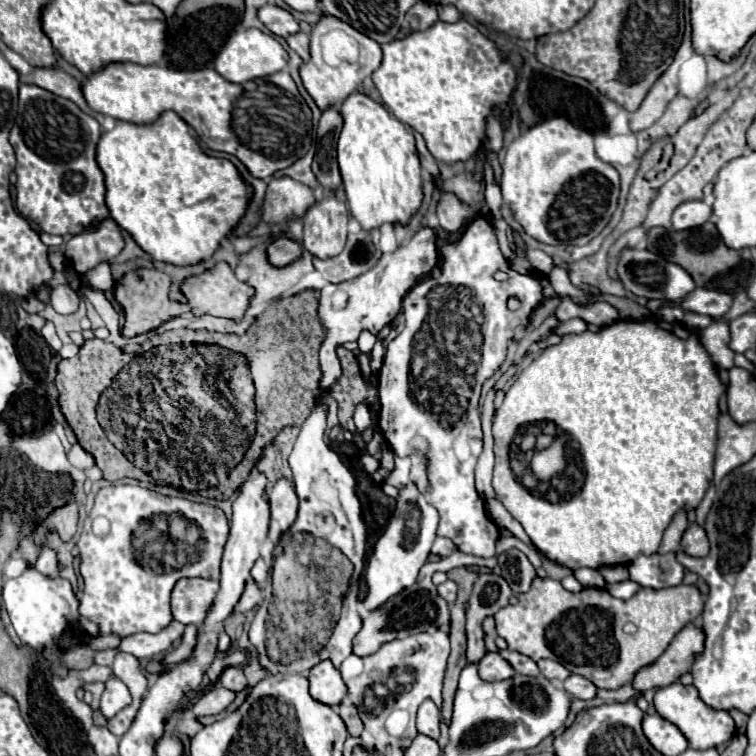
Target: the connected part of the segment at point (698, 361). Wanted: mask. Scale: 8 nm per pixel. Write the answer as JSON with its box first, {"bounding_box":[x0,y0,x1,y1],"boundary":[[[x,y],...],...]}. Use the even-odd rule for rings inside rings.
{"bounding_box":[493,316,725,570],"boundary":[[[653,316],[653,320],[643,320],[643,322],[633,322],[633,320],[617,320],[609,326],[599,328],[597,332],[585,330],[583,334],[567,334],[563,340],[555,346],[545,348],[545,352],[535,358],[511,384],[511,388],[505,392],[505,398],[497,410],[497,416],[493,418],[493,438],[495,438],[495,472],[493,472],[493,488],[497,492],[499,502],[509,510],[509,514],[521,522],[533,544],[541,550],[547,552],[551,560],[555,560],[561,566],[567,566],[571,570],[575,568],[597,568],[601,564],[613,566],[613,564],[629,564],[635,560],[639,554],[655,554],[659,548],[663,530],[669,526],[671,518],[679,510],[691,510],[697,508],[701,502],[705,490],[711,484],[713,478],[713,460],[715,460],[715,446],[717,446],[717,418],[719,418],[719,396],[725,392],[725,384],[719,380],[717,368],[707,354],[705,346],[701,344],[699,336],[685,328],[683,324],[669,324],[661,320],[659,316]],[[539,420],[551,420],[563,430],[573,444],[577,446],[577,460],[569,460],[569,470],[573,472],[573,488],[571,488],[571,498],[563,498],[559,502],[549,502],[545,498],[539,498],[531,494],[513,474],[511,464],[509,464],[509,444],[517,432],[517,428],[525,422],[539,422]]]}

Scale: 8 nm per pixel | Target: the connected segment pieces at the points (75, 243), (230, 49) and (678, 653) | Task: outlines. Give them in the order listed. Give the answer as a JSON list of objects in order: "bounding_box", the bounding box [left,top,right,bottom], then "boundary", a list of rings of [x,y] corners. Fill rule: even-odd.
[{"bounding_box":[65,220,123,274],"boundary":[[[103,220],[97,224],[95,232],[77,234],[65,246],[65,256],[69,266],[83,274],[99,262],[109,262],[123,250],[123,238],[115,220]]]},{"bounding_box":[215,28,289,84],"boundary":[[[247,28],[247,30],[235,32],[227,40],[223,50],[215,58],[215,70],[225,80],[241,84],[241,82],[261,78],[261,76],[269,76],[269,74],[275,74],[275,72],[283,70],[287,66],[287,60],[289,60],[289,54],[285,52],[285,48],[273,36],[269,36],[269,34],[265,34],[257,28]]]},{"bounding_box":[631,624,703,692],"boundary":[[[697,624],[685,626],[685,628],[673,638],[673,642],[669,644],[669,648],[667,648],[653,664],[643,666],[641,670],[635,672],[635,676],[633,676],[633,680],[631,680],[631,686],[633,686],[635,690],[639,690],[639,692],[645,692],[645,690],[649,690],[649,688],[663,688],[663,686],[669,686],[669,684],[673,684],[673,682],[677,682],[681,674],[685,674],[685,672],[691,670],[691,658],[693,658],[697,652],[701,652],[701,650],[703,650],[703,632],[699,630],[699,626],[697,626]]]}]

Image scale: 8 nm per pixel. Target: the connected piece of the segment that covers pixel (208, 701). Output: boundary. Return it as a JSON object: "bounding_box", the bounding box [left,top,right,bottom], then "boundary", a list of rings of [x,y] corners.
{"bounding_box":[193,684,235,716],"boundary":[[[217,684],[195,702],[193,712],[197,716],[213,716],[213,714],[223,712],[233,700],[235,700],[235,692],[231,692],[231,690],[223,688],[221,684]]]}

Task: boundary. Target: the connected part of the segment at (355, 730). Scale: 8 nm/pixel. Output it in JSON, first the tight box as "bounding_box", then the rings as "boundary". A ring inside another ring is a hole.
{"bounding_box":[337,702,363,736],"boundary":[[[345,702],[339,704],[337,706],[337,714],[343,718],[349,736],[361,736],[363,722],[361,722],[361,718],[359,718],[359,714],[357,714],[357,710],[355,710],[353,704],[345,704]]]}

